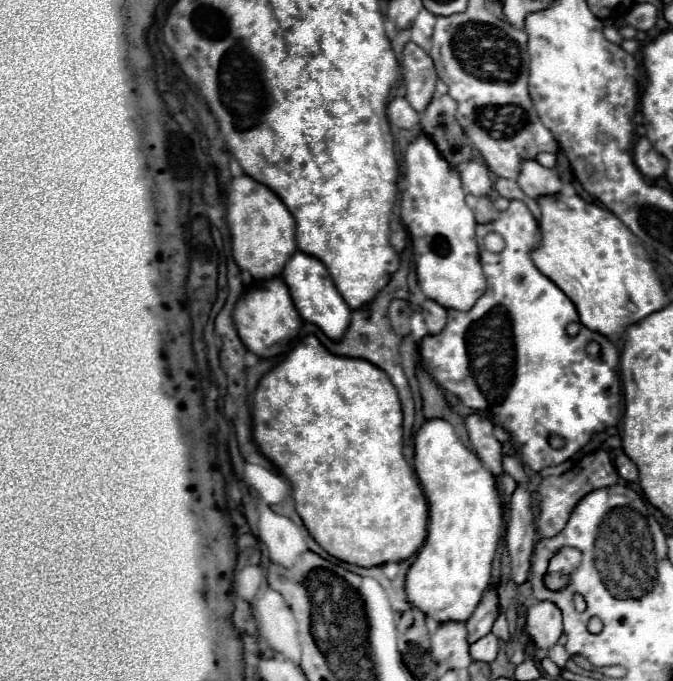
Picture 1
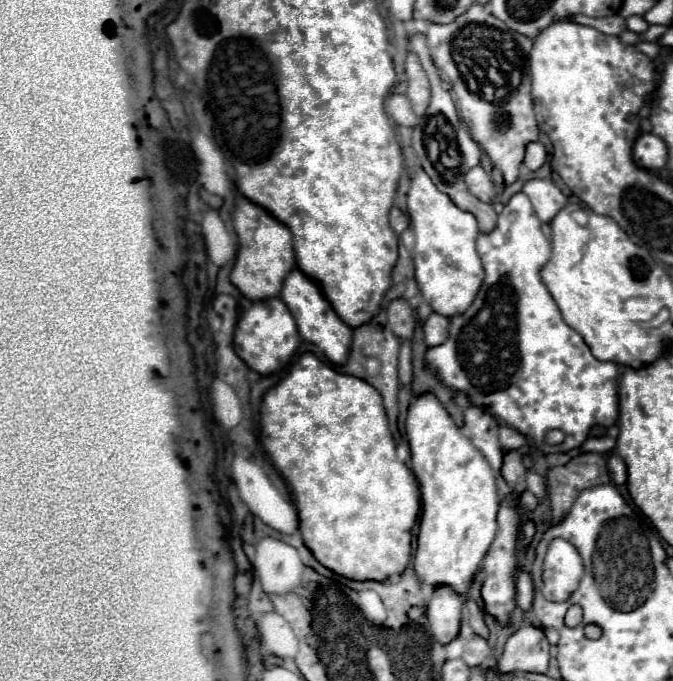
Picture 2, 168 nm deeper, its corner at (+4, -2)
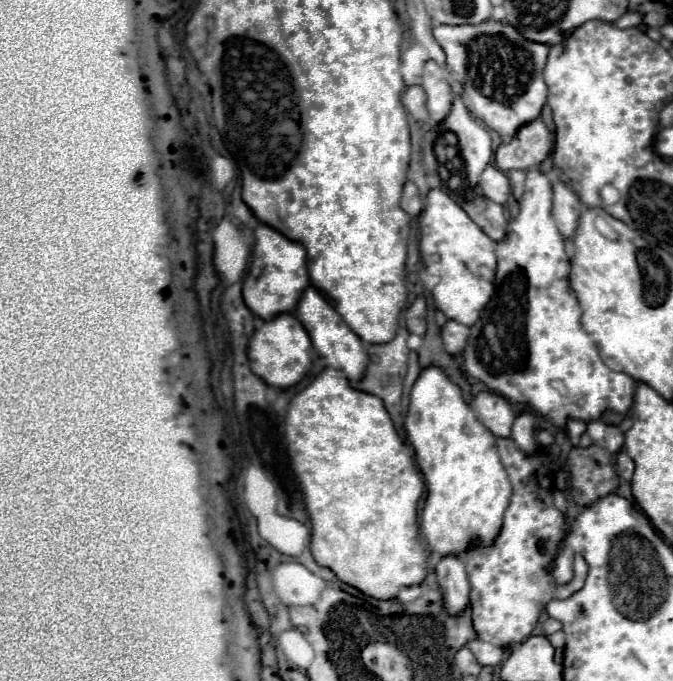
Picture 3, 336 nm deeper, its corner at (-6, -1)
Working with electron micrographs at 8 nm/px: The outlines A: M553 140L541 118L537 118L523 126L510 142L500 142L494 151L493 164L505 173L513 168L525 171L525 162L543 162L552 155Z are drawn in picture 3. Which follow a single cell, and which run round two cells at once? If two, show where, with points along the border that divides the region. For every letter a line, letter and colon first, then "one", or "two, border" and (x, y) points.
A: one

